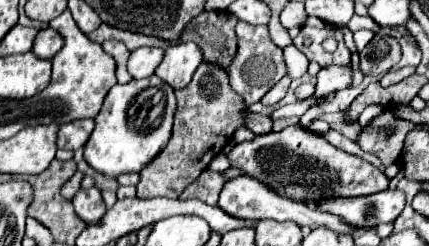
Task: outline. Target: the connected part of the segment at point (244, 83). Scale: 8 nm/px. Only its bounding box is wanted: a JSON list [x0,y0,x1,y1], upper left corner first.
[228,21,288,105]

